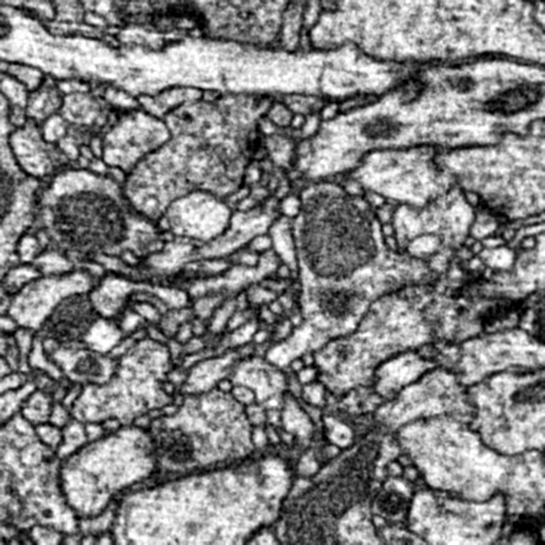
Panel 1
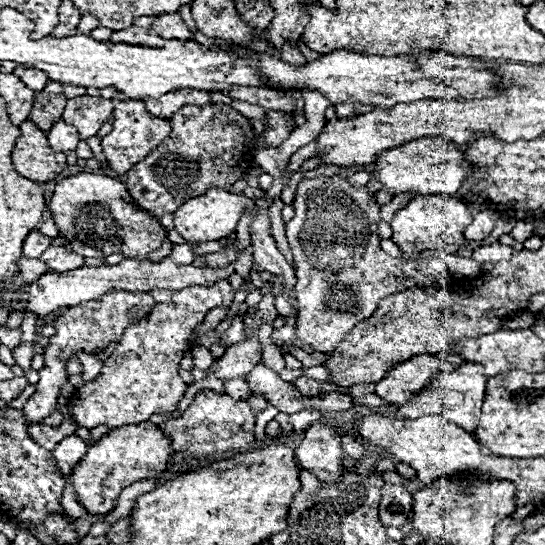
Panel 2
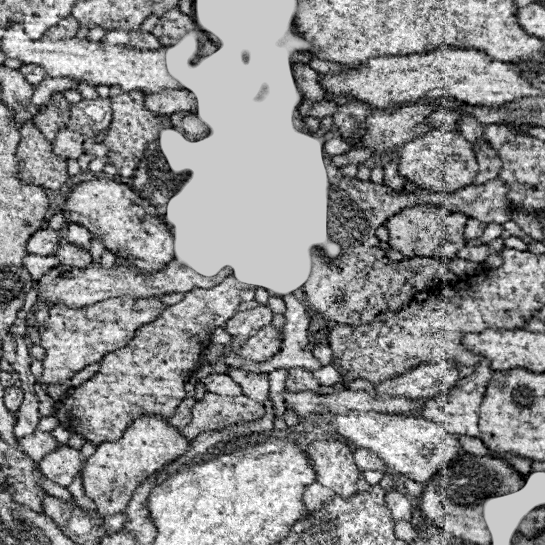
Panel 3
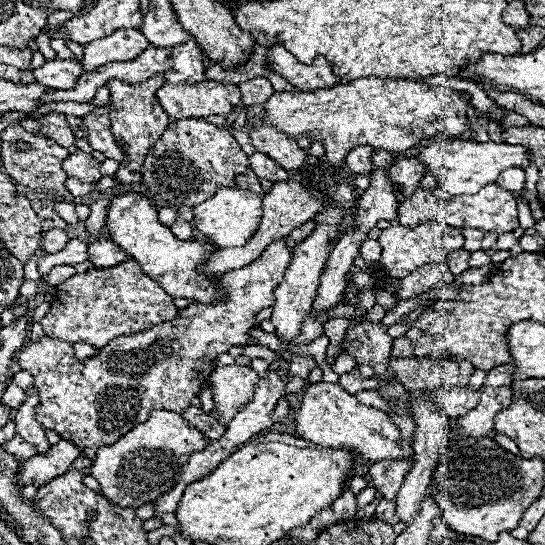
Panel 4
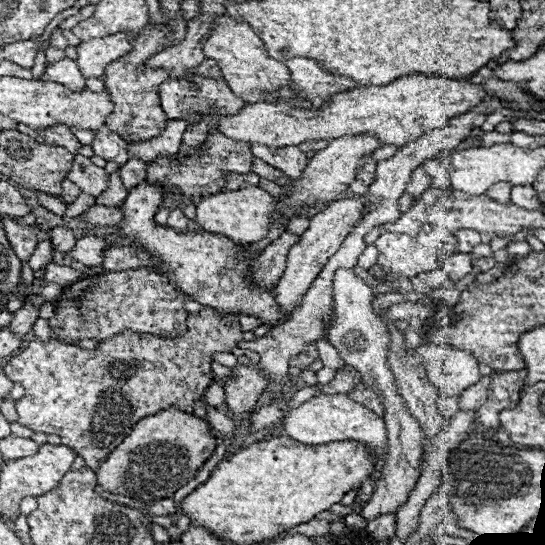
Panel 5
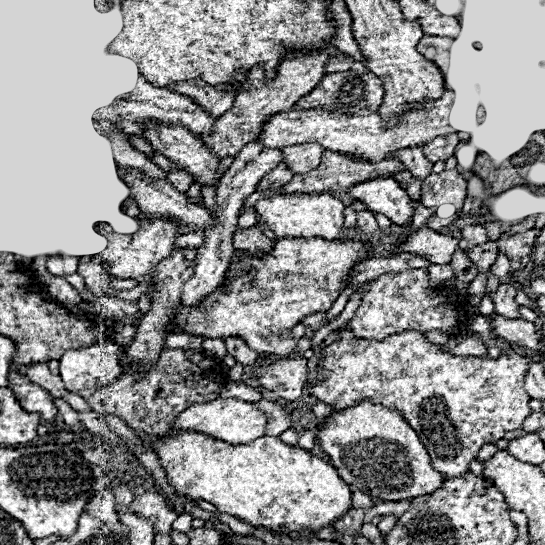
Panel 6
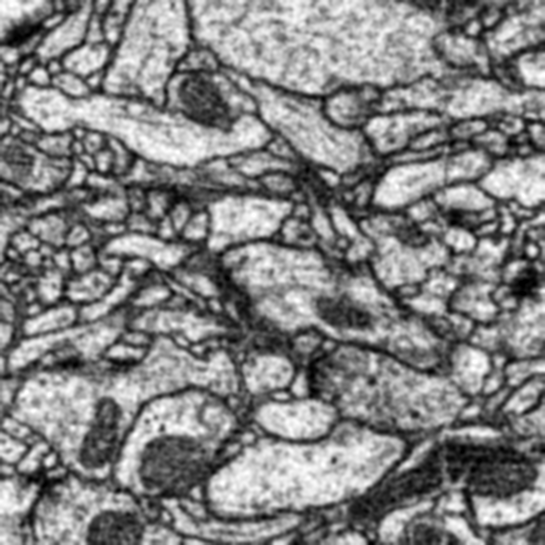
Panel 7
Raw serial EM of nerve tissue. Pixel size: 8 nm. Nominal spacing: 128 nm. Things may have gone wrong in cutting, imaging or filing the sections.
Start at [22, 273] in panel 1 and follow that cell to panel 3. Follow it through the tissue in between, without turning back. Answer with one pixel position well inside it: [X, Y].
[38, 266]

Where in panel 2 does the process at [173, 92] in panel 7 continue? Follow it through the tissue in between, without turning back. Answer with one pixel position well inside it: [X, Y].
[169, 104]

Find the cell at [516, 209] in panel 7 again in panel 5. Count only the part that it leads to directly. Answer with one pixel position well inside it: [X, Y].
[526, 197]

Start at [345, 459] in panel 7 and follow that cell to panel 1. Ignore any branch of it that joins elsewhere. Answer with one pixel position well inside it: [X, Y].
[170, 538]

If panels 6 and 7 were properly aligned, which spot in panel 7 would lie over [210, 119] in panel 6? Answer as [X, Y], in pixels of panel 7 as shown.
[334, 119]

